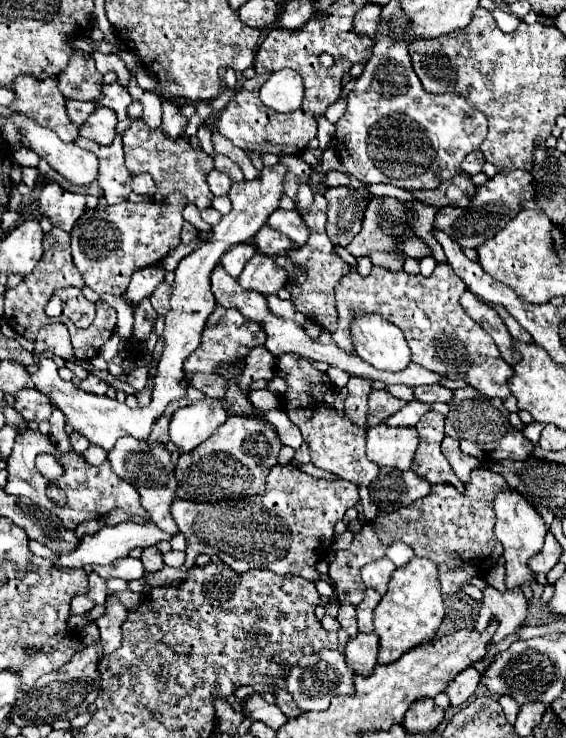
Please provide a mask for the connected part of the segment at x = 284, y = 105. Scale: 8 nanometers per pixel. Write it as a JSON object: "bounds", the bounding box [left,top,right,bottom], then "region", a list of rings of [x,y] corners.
{"bounds":[260,68,304,112],"region":[[[284,68],[274,72],[260,88],[262,102],[276,112],[294,112],[302,106],[304,84],[298,72]]]}

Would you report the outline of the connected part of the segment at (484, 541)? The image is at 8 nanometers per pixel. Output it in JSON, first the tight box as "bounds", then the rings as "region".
{"bounds":[328,468,508,602],"region":[[[476,468],[472,470],[472,478],[466,482],[466,494],[460,494],[452,484],[436,484],[426,498],[420,498],[410,506],[392,514],[380,512],[374,520],[364,524],[360,534],[354,534],[350,548],[334,552],[328,572],[336,582],[340,602],[362,602],[366,586],[360,578],[360,568],[376,558],[382,558],[386,548],[396,540],[406,542],[418,558],[428,558],[436,564],[440,588],[444,594],[458,594],[472,576],[482,576],[492,560],[498,560],[502,554],[502,546],[494,536],[492,502],[496,494],[506,486],[508,484],[502,474]]]}

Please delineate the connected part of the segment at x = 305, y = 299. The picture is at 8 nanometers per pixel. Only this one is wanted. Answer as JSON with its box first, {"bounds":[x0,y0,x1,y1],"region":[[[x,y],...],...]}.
{"bounds":[286,194,350,332],"region":[[[316,194],[314,196],[314,202],[310,208],[298,208],[300,210],[300,216],[304,218],[304,222],[310,226],[312,234],[310,234],[310,240],[306,246],[302,248],[294,248],[290,252],[290,258],[292,262],[298,266],[298,268],[304,268],[306,270],[306,280],[304,282],[296,282],[296,280],[290,280],[286,284],[286,290],[292,294],[292,302],[296,306],[296,310],[300,310],[306,318],[322,324],[328,332],[334,332],[334,326],[336,326],[336,316],[334,316],[334,310],[336,310],[336,302],[334,302],[334,286],[338,284],[338,280],[342,278],[342,274],[350,272],[350,266],[340,260],[332,250],[334,250],[334,244],[330,242],[328,234],[326,234],[326,198],[322,194]]]}

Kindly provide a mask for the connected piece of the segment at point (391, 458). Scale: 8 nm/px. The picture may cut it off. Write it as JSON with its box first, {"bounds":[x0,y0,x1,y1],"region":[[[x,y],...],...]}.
{"bounds":[366,426,418,470],"region":[[[372,426],[368,428],[366,456],[378,466],[392,466],[408,470],[418,446],[418,432],[414,426]]]}

